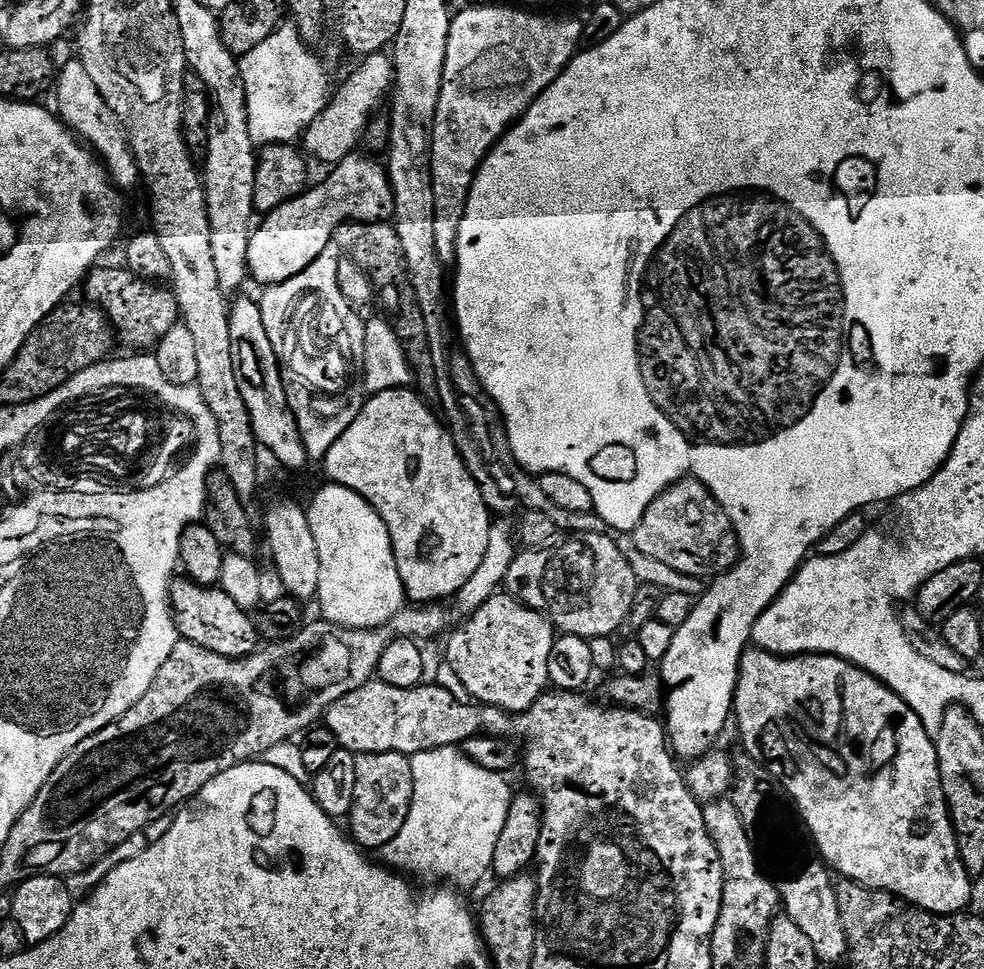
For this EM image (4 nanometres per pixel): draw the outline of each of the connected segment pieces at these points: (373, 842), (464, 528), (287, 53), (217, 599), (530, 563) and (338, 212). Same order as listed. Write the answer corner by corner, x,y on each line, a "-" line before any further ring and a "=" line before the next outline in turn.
397,752
359,753
356,758
354,806
346,817
346,824
352,827
351,839
361,849
382,850
398,835
398,830
402,830
413,798
414,774
409,757
=
411,387
391,388
385,392
369,395
364,408
358,414
358,418
354,419
353,424
346,428
345,432
334,442
334,446
330,447
329,452
322,461
324,472
328,475
327,479
331,483
346,486
350,490
354,490
362,498
366,498
366,502
370,502
370,506
374,506
374,510
382,518
382,522
386,522
386,530
390,534
390,542
394,550
398,574
402,578
404,595
416,606
447,601
447,596
448,599
455,597
456,593
462,590
462,586
465,586
466,582
470,581
470,578
473,577
474,572
482,563
483,555
486,554
487,543
490,542
490,530
494,521
493,513
489,511
486,502
483,501
482,491
476,485
470,470
464,465
460,451
452,440
451,431
442,423
439,415
436,417
428,409
428,404
423,399
427,400
419,391
413,390
=
280,25
262,46
254,46
239,57
240,73
246,86
246,106
250,138
258,146
291,144
303,137
306,129
320,116
330,99
328,72
324,64
308,48
296,25
=
176,578
172,582
170,599
176,617
176,631
183,639
214,654
229,656
231,660
239,660
256,651
258,633
255,619
241,609
221,587
204,588
187,578
=
582,532
565,540
568,540
565,544
557,543
539,550
517,551
503,583
507,595
522,601
535,612
543,612
552,621
553,629
559,630
565,636
580,636
587,641
599,636
615,637
634,606
638,587
634,570
630,570
630,562
626,562
622,550
614,546
611,535
=
353,154
342,158
331,169
332,172
320,185
309,187
307,190
295,196
290,202
284,203
265,215
264,223
253,229
251,240
247,246
247,262
251,279
267,288
284,284
295,276
302,275
311,264
319,258
327,244
334,240
338,226
353,220
358,222
388,222
395,214
394,190
391,189
387,167
368,156

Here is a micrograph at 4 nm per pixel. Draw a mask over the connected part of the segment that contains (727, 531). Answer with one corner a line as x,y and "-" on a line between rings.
695,478
678,480
658,498
654,498
642,522
638,522
638,526
631,534
634,542
638,542
638,550
642,554
650,554
650,558
658,558
658,562
666,562
670,570
678,570
682,574
691,576
715,578
729,572
740,558
740,545
736,538
736,531
732,529
730,518
724,513
722,505
712,497
712,491

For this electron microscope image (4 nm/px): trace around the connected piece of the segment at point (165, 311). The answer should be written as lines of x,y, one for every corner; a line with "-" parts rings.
97,266
86,277
87,299
108,316
115,335
132,350
152,350
172,327
181,323
180,307
175,291
151,280
140,280
127,267
104,268

